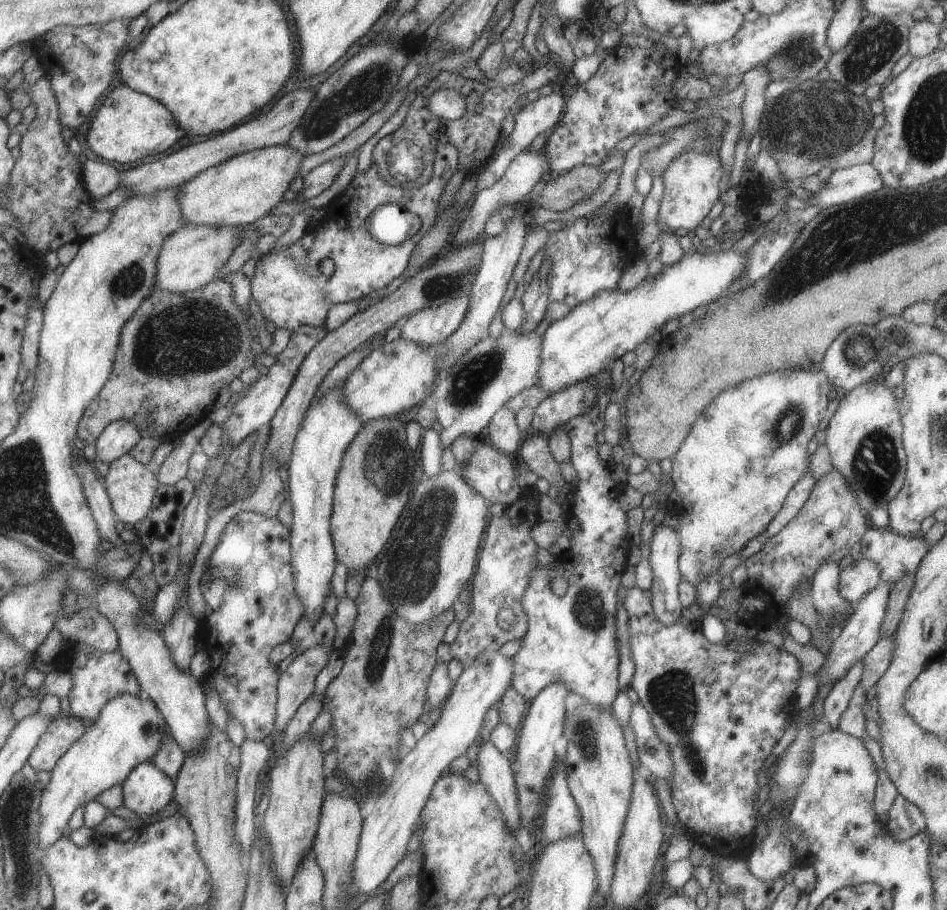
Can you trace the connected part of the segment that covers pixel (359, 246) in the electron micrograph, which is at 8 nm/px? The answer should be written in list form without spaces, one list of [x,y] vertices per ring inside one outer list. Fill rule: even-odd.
[[[439,144],[435,148],[433,154],[433,164],[431,166],[431,176],[425,184],[421,184],[419,188],[401,188],[392,187],[383,182],[375,170],[375,164],[370,164],[369,168],[364,172],[359,172],[353,177],[349,184],[338,196],[332,199],[330,204],[323,209],[321,214],[321,222],[318,230],[306,231],[296,242],[287,246],[285,250],[270,250],[265,256],[256,261],[256,269],[250,278],[250,287],[252,290],[252,299],[255,300],[261,314],[266,320],[271,320],[277,328],[287,328],[289,330],[297,330],[299,326],[309,325],[312,327],[321,327],[325,322],[325,316],[331,305],[339,302],[349,302],[366,297],[371,292],[384,288],[391,280],[401,275],[409,255],[415,246],[415,243],[425,234],[429,228],[433,226],[433,222],[437,220],[437,202],[443,186],[456,170],[457,150],[452,144]],[[384,204],[398,204],[401,208],[405,208],[405,212],[412,212],[421,219],[419,230],[403,240],[401,244],[384,245],[379,243],[366,227],[366,218],[374,208],[379,208]],[[325,259],[333,262],[334,271],[331,275],[325,277],[319,272],[319,263]]]

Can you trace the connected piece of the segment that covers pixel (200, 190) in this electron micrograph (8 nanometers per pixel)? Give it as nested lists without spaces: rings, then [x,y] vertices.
[[[287,144],[267,146],[237,154],[210,166],[183,183],[177,192],[179,212],[187,225],[245,227],[263,218],[289,190],[289,184],[297,176],[305,155],[299,154]]]

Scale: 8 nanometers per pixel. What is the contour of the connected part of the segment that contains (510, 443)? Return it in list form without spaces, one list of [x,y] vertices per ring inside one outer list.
[[[504,405],[493,413],[484,433],[492,447],[510,457],[514,456],[523,438],[523,433],[517,428],[515,422],[515,412],[505,408]]]

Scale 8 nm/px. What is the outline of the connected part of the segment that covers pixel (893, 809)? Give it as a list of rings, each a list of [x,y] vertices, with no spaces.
[[[897,794],[889,806],[887,820],[883,825],[895,840],[904,841],[915,836],[917,832],[923,832],[925,816],[915,804],[911,804],[904,796]]]

